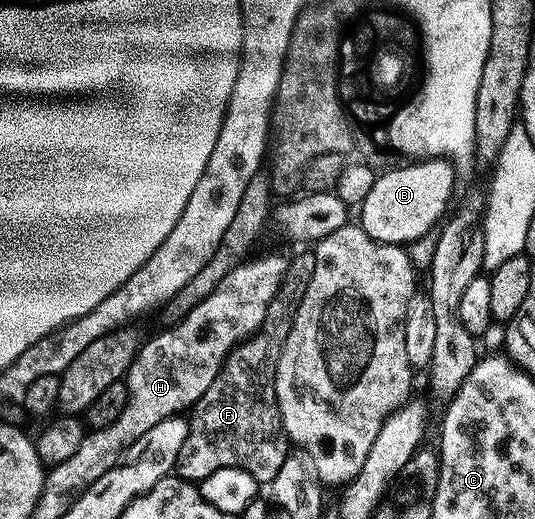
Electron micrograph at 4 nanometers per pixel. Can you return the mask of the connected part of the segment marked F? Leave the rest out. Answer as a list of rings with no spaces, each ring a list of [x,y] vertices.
[[[313,251],[298,252],[289,257],[286,272],[282,276],[276,294],[268,302],[266,316],[262,319],[261,327],[256,332],[245,337],[234,345],[222,361],[222,368],[216,374],[216,378],[208,390],[194,404],[188,412],[188,436],[178,451],[178,457],[174,462],[173,471],[183,480],[199,482],[210,476],[221,467],[238,467],[240,470],[252,474],[252,478],[258,480],[259,485],[266,486],[276,478],[280,466],[288,453],[288,441],[282,430],[282,419],[278,409],[278,399],[274,389],[274,375],[278,365],[278,355],[288,338],[288,330],[292,330],[294,315],[298,309],[298,303],[302,300],[304,290],[308,290],[308,282],[312,282],[312,270],[316,270],[316,258]]]

